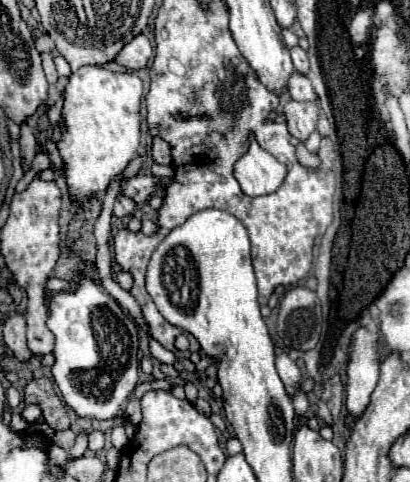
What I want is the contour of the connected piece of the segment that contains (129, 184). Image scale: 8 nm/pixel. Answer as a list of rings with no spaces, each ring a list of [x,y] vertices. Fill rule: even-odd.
[[[134,175],[134,177],[124,179],[122,191],[134,203],[144,203],[154,193],[156,185],[166,185],[166,183],[170,183],[170,181],[168,179],[156,179],[152,175]]]

